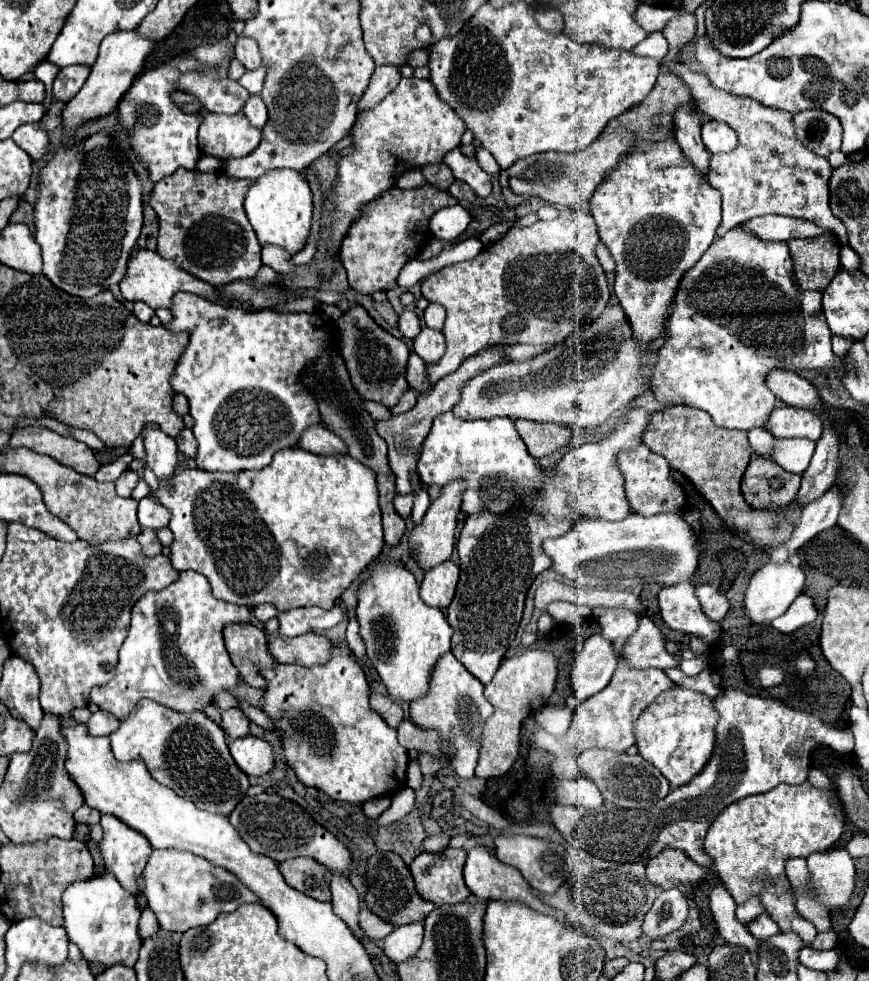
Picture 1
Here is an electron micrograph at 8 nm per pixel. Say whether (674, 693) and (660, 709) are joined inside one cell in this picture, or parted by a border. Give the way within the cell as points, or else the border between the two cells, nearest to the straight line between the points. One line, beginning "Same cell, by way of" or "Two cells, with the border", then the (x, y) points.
Same cell, by way of (670, 701)

